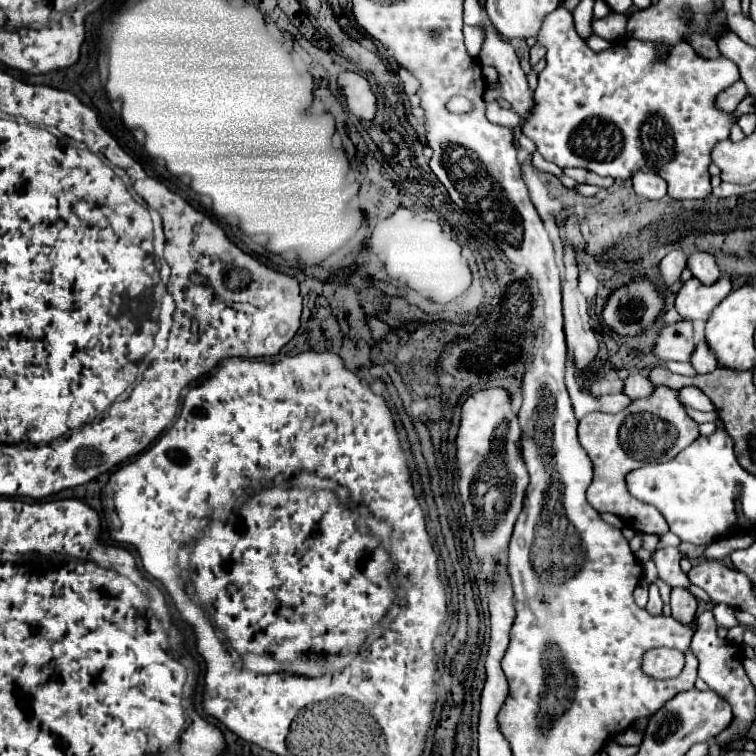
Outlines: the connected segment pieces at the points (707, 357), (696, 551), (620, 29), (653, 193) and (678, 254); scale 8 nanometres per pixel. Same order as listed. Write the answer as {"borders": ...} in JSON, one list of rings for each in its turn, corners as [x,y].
{"borders":[[[[700,339],[692,357],[690,357],[690,363],[692,367],[698,371],[698,373],[708,373],[708,371],[714,371],[718,367],[718,363],[714,361],[710,349],[706,349],[706,341]]],[[[680,543],[680,545],[678,545],[678,551],[680,551],[680,555],[682,555],[682,557],[696,559],[696,557],[702,553],[702,549],[704,549],[704,547],[706,547],[706,545],[696,547],[696,545],[692,545],[692,543]]],[[[611,12],[604,19],[592,19],[592,31],[614,43],[620,35],[624,37],[626,33],[626,15]]],[[[634,173],[632,181],[636,195],[644,199],[658,201],[666,195],[666,183],[662,183],[662,177],[658,177],[656,173]]],[[[675,249],[668,253],[659,263],[662,282],[671,286],[680,277],[686,262],[687,257],[681,249]]]]}

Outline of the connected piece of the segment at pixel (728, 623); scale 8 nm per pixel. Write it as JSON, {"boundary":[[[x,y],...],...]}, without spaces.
{"boundary":[[[716,605],[716,607],[712,609],[712,613],[714,613],[714,619],[716,619],[716,627],[718,627],[718,629],[720,629],[720,627],[730,629],[730,627],[738,624],[736,615],[734,615],[734,609],[730,609],[728,605]]]}

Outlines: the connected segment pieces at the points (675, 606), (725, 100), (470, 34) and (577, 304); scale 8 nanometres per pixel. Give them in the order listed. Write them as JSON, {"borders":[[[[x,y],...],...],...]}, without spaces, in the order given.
{"borders":[[[[674,587],[670,593],[670,607],[672,607],[672,617],[690,623],[696,617],[696,597],[682,587]]],[[[740,79],[740,81],[736,81],[732,87],[728,87],[724,93],[718,95],[718,105],[720,105],[720,109],[724,109],[724,111],[734,111],[746,95],[748,95],[746,83]]],[[[474,27],[463,28],[464,41],[466,41],[466,49],[470,53],[470,57],[478,57],[478,51],[482,47],[482,29],[474,29]]],[[[570,245],[564,247],[562,251],[562,271],[564,271],[564,333],[576,369],[586,371],[590,361],[598,353],[598,341],[590,325],[588,301],[578,291],[578,269]]]]}

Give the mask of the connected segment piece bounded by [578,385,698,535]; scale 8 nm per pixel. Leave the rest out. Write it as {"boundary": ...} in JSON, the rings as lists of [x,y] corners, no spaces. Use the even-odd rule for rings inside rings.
{"boundary":[[[660,385],[650,397],[632,399],[632,403],[620,413],[588,413],[580,419],[578,437],[594,463],[594,479],[586,491],[588,503],[598,513],[618,515],[638,533],[666,533],[668,523],[664,515],[654,505],[634,499],[626,489],[624,477],[632,469],[674,459],[682,449],[698,439],[698,425],[686,415],[676,391]],[[644,413],[650,413],[652,417],[644,417]]]}

